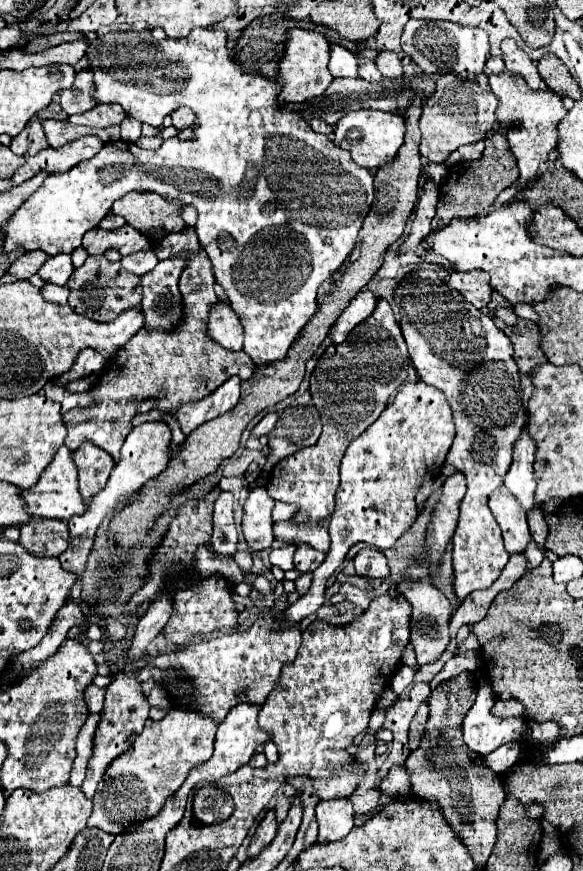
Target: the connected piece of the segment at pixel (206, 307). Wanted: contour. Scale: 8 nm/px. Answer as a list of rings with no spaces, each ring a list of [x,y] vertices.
[[[186,228],[180,236],[168,236],[160,248],[154,248],[156,256],[160,254],[176,254],[192,248],[196,252],[196,260],[188,264],[188,268],[180,276],[180,294],[184,298],[184,320],[174,328],[174,332],[166,330],[150,330],[142,328],[116,356],[112,356],[104,370],[98,376],[98,382],[88,390],[94,402],[86,408],[72,408],[64,414],[64,422],[68,428],[66,446],[74,452],[84,442],[90,442],[102,450],[106,450],[116,462],[120,462],[120,448],[126,436],[132,432],[132,418],[138,414],[140,402],[156,400],[154,410],[162,414],[174,414],[182,404],[196,402],[210,396],[218,386],[222,386],[228,378],[239,376],[242,380],[252,378],[254,362],[246,352],[232,352],[222,348],[216,340],[208,336],[208,312],[218,302],[214,294],[214,272],[212,264],[202,250],[194,228]]]

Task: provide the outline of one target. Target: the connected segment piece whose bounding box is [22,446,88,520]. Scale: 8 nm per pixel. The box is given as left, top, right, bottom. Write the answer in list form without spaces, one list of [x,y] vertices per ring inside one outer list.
[[[64,446],[52,460],[52,464],[44,470],[44,476],[40,478],[40,484],[32,488],[32,492],[22,492],[26,508],[38,518],[54,518],[54,520],[68,520],[70,516],[82,514],[88,510],[88,504],[84,502],[80,490],[78,490],[78,468],[74,464],[72,452]]]

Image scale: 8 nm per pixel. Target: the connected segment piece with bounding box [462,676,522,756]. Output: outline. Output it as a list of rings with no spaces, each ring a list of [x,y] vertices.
[[[486,676],[478,680],[478,698],[472,706],[472,712],[464,718],[464,742],[466,746],[486,756],[494,750],[494,738],[502,738],[502,732],[510,732],[510,728],[522,728],[522,718],[496,718],[490,714],[490,708],[496,702],[496,694],[492,692]]]

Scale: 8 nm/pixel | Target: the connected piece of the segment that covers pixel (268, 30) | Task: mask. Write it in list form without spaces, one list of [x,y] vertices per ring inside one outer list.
[[[270,14],[270,16],[262,16],[258,20],[254,20],[248,28],[244,28],[240,40],[236,42],[234,50],[232,50],[232,56],[234,60],[244,68],[244,72],[252,72],[252,74],[264,74],[268,78],[276,78],[278,76],[278,64],[284,56],[284,48],[286,48],[286,40],[288,40],[288,30],[290,28],[300,28],[300,30],[314,30],[314,32],[320,32],[322,36],[326,36],[326,40],[330,44],[340,44],[344,48],[348,48],[350,52],[360,52],[366,48],[366,44],[356,44],[356,42],[350,42],[350,40],[344,40],[340,38],[334,30],[322,26],[322,24],[314,24],[310,20],[302,20],[302,22],[296,22],[296,20],[290,20],[282,14]]]

